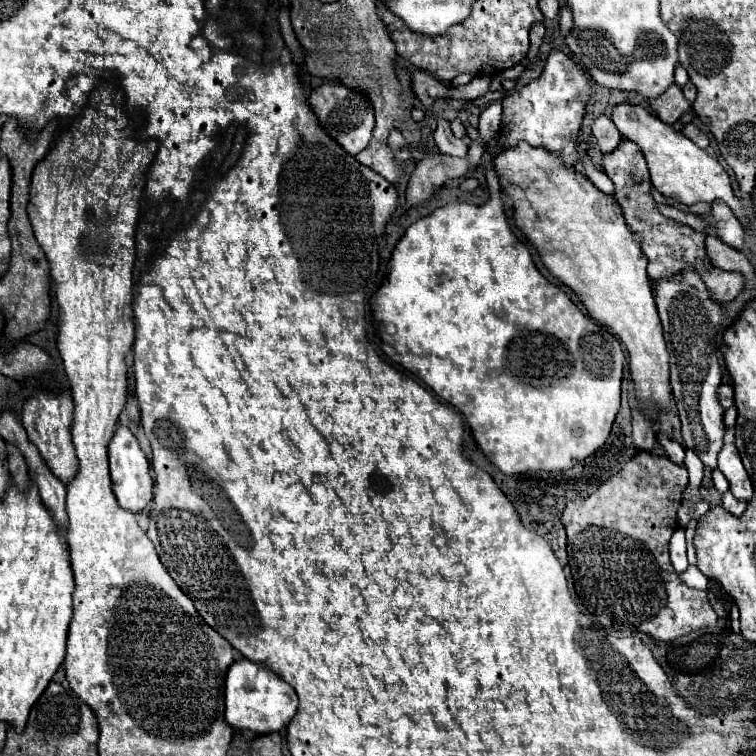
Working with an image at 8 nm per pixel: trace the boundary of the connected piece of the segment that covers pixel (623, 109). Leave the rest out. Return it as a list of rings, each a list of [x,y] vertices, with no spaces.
[[[618,105],[612,111],[612,121],[618,127],[618,131],[634,141],[648,163],[650,169],[650,179],[652,185],[666,197],[672,197],[684,205],[696,205],[696,203],[714,203],[714,201],[724,201],[734,215],[738,217],[738,221],[742,225],[750,225],[746,213],[744,213],[744,205],[742,201],[734,195],[732,185],[730,185],[730,177],[724,171],[724,167],[712,159],[704,149],[700,149],[698,145],[694,145],[688,137],[684,137],[682,133],[676,133],[672,129],[672,125],[662,123],[656,115],[652,115],[650,111],[638,107],[638,105]]]

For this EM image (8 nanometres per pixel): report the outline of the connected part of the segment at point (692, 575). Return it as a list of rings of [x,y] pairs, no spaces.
[[[688,567],[688,571],[684,571],[682,575],[682,581],[688,583],[690,587],[696,587],[696,589],[706,589],[708,587],[708,577],[698,569],[698,567]]]

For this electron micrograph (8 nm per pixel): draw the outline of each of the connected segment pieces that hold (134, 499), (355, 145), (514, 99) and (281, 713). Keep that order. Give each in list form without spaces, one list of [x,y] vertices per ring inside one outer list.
[[[118,425],[110,445],[108,445],[108,459],[110,459],[110,475],[112,475],[112,491],[118,499],[118,503],[132,511],[140,513],[150,501],[152,501],[152,477],[150,477],[150,463],[136,441],[136,437],[130,433],[126,425]]]
[[[322,85],[310,93],[310,103],[322,127],[330,131],[330,135],[350,151],[350,155],[358,155],[362,149],[368,147],[374,131],[374,111],[368,97],[360,91],[346,89],[342,85]]]
[[[550,51],[544,73],[524,85],[520,91],[508,93],[502,99],[502,135],[504,149],[516,147],[520,141],[526,141],[534,147],[544,147],[550,153],[556,153],[564,165],[574,167],[578,163],[576,137],[580,133],[584,107],[590,95],[590,83],[578,65],[560,51]]]
[[[248,659],[234,661],[226,675],[226,723],[232,729],[250,729],[256,735],[266,735],[284,729],[298,707],[296,691],[276,677],[270,669]]]

